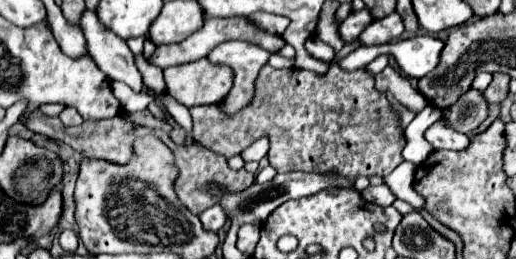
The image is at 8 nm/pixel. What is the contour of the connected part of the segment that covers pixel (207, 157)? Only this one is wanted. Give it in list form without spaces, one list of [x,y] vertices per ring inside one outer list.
[[[154,129],[152,131],[158,139],[162,139],[170,151],[174,153],[174,161],[176,161],[176,167],[180,169],[180,177],[176,179],[176,193],[178,197],[182,199],[182,203],[194,213],[194,215],[200,215],[204,209],[216,205],[218,201],[214,199],[214,195],[210,195],[208,191],[202,191],[202,185],[206,187],[206,183],[222,183],[222,187],[230,187],[230,191],[244,191],[246,187],[252,185],[254,181],[254,173],[248,173],[246,169],[240,169],[240,171],[232,171],[226,163],[226,159],[222,155],[214,155],[212,151],[204,149],[202,145],[176,145],[172,143],[172,139],[168,137],[168,133],[164,131],[158,131]]]

